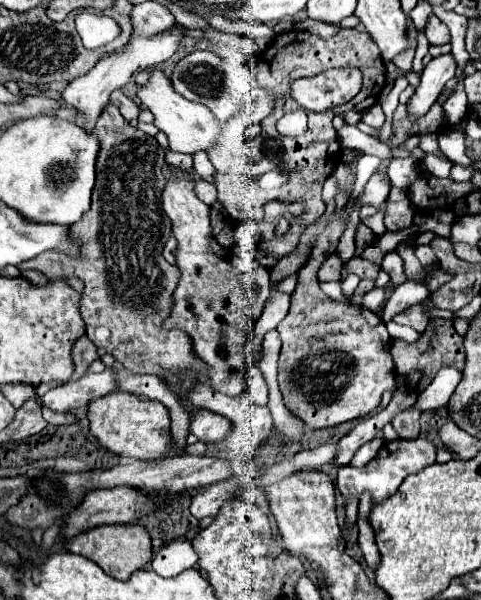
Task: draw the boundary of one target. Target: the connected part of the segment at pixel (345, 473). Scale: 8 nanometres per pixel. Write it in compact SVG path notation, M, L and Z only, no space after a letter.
M418 437L418 439L390 441L390 443L384 443L384 447L378 451L378 455L364 469L356 469L356 467L350 467L350 465L340 467L336 483L340 487L340 493L346 499L358 497L364 491L370 491L372 497L374 497L374 503L380 503L382 499L390 497L396 491L396 487L400 487L400 483L406 475L422 471L426 465L432 465L432 463L436 463L436 447L428 439Z

